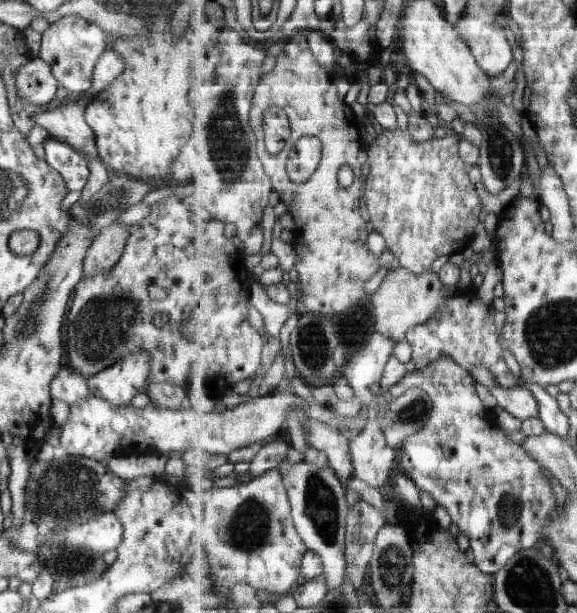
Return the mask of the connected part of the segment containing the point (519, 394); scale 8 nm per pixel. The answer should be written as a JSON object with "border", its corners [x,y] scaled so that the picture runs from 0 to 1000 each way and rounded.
{"border":[[[867,626],[867,631],[856,628],[849,638],[863,651],[865,661],[877,664],[899,684],[938,682],[939,667],[932,648],[912,628],[882,633]]]}

